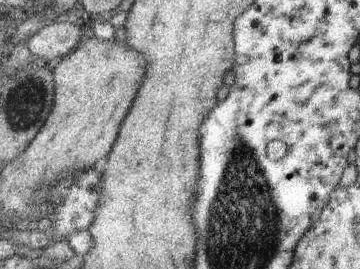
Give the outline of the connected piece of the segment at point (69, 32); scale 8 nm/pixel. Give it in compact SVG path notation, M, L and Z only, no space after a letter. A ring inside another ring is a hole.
M70 22L51 23L35 34L28 42L33 54L46 62L64 58L72 53L84 38L84 30Z

